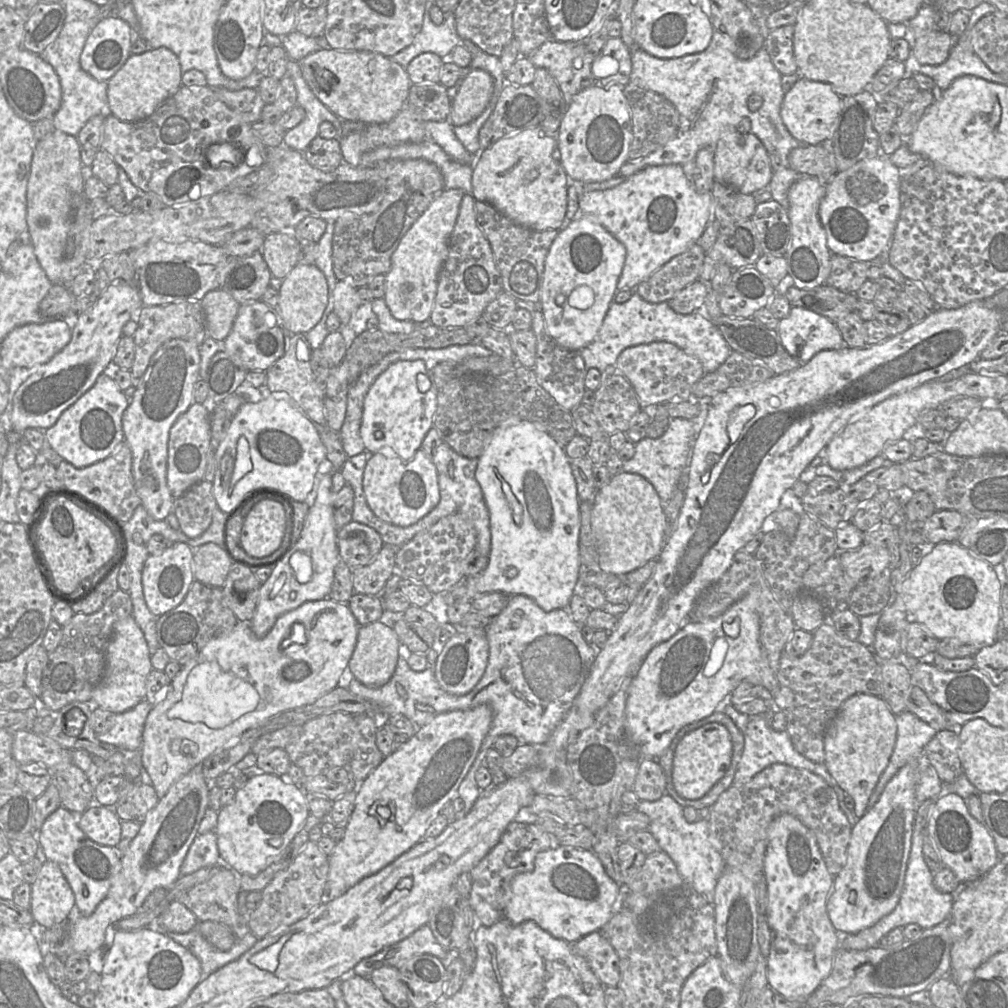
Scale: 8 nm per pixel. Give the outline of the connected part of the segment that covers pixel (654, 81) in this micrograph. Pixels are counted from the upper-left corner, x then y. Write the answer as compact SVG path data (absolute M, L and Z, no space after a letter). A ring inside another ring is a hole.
M714 29L710 44L702 52L687 54L687 55L684 55L681 57L676 57L676 58L659 58L659 57L656 57L656 56L649 54L648 52L646 52L645 50L643 50L641 48L634 48L631 50L631 63L632 63L632 69L631 69L631 73L630 73L630 82L629 83L637 85L637 86L644 88L644 89L647 89L647 90L651 90L659 95L662 95L663 97L668 99L677 109L677 111L679 113L679 127L678 127L677 133L674 136L674 138L672 140L670 140L665 146L659 148L658 150L654 151L653 153L650 153L649 155L642 157L642 158L639 158L637 160L627 161L624 165L622 165L620 170L612 178L610 178L606 181L591 182L591 183L580 183L580 182L571 182L570 181L570 184L568 185L568 191L567 191L567 210L566 210L566 215L565 215L565 223L569 223L568 221L574 220L579 215L578 195L581 196L583 193L585 193L585 191L600 191L600 190L611 189L611 188L625 182L630 176L634 175L635 173L642 171L643 169L650 167L650 166L662 166L662 165L671 165L671 164L680 165L682 167L687 179L693 184L693 175L694 175L695 166L696 166L696 155L697 155L698 151L703 148L706 148L706 147L715 147L716 143L718 142L718 140L721 137L723 137L723 135L725 135L726 133L731 133L731 132L737 131L737 125L745 117L747 117L751 122L750 133L754 134L764 144L768 153L769 152L777 153L777 155L779 156L779 158L781 160L782 165L785 167L784 169L781 169L781 171L773 171L772 179L769 184L769 188L770 188L770 192L772 194L772 199L775 200L776 202L778 202L783 208L788 210L788 208L789 208L788 191L789 191L791 185L794 182L796 182L798 179L800 179L802 176L808 176L808 175L801 175L801 174L797 173L796 171L792 170L791 168L789 168L788 156L793 149L799 148L799 147L804 147L807 144L796 140L789 133L789 131L787 130L787 128L785 127L785 125L781 119L780 111L781 111L781 106L783 103L783 98L785 95L785 92L783 91L782 84L781 84L782 74L775 68L774 64L772 63L772 61L770 59L769 54L767 53L767 51L764 47L761 48L751 59L748 59L748 60L739 59L735 55L735 44L734 44L732 38L729 35L727 35L726 33L723 33L723 32L720 32L716 29ZM753 94L760 95L763 99L762 106L756 112L751 112L747 106L748 98Z

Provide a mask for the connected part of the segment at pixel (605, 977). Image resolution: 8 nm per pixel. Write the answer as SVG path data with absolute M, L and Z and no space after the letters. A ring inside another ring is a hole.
M594 931L571 945L574 952L588 962L591 970L604 986L618 986L619 956L602 931Z

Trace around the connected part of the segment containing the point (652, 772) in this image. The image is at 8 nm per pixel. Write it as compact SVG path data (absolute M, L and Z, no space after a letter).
M642 758L632 791L639 800L656 801L666 793L666 776L656 759Z

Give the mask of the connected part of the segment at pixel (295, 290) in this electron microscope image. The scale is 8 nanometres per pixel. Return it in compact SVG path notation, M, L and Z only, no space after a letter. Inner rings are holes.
M297 264L282 280L277 311L291 334L305 334L322 318L328 304L328 284L323 272L314 264Z

